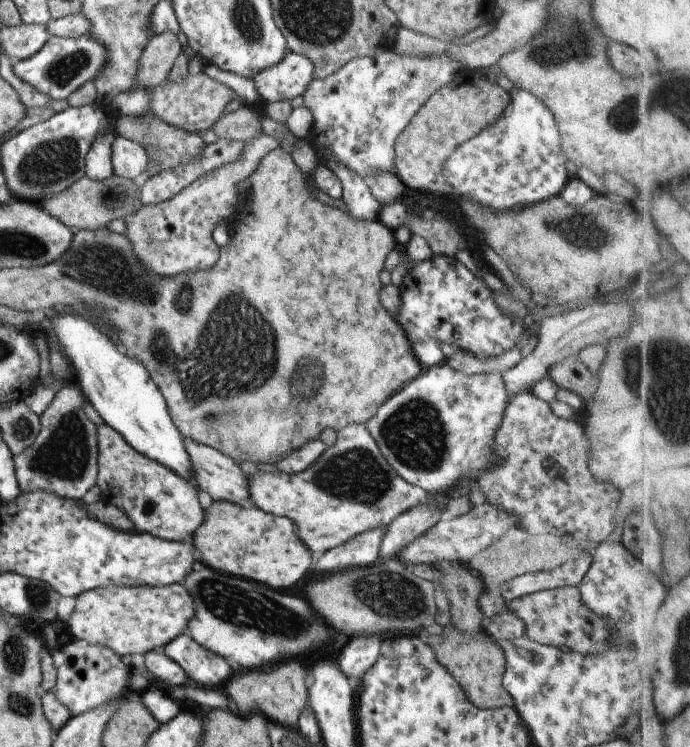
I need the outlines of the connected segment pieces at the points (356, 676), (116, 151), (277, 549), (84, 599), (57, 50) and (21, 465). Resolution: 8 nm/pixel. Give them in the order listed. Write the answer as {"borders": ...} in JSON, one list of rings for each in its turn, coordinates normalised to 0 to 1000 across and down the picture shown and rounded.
{"borders":[[[[522,850],[499,855],[499,859],[501,865],[493,873],[490,892],[512,917],[519,920],[526,902],[548,881],[552,857],[545,850]]],[[[174,182],[164,190],[161,210],[164,233],[193,242],[212,234],[220,222],[213,201],[203,191]]],[[[309,669],[307,675],[296,683],[294,700],[283,712],[280,728],[283,728],[287,750],[297,756],[338,772],[355,774],[381,783],[388,782],[397,790],[409,791],[446,771],[445,766],[455,754],[455,742],[430,712],[429,703],[420,693],[383,685],[365,672],[345,675],[329,669]]],[[[249,780],[243,784],[155,784],[130,788],[110,799],[106,823],[97,833],[97,854],[122,858],[135,863],[158,865],[174,878],[183,876],[210,876],[233,870],[255,850],[270,846],[271,833],[283,821],[281,799],[264,782]]],[[[125,46],[112,52],[72,47],[64,62],[45,76],[19,82],[19,96],[32,110],[41,110],[58,123],[75,131],[97,131],[125,108],[133,108],[146,99],[155,83],[152,62]]],[[[110,513],[93,514],[57,558],[59,574],[46,597],[19,609],[22,633],[32,659],[62,656],[83,661],[83,665],[117,669],[141,648],[141,570],[122,552],[116,526],[117,521]]]]}

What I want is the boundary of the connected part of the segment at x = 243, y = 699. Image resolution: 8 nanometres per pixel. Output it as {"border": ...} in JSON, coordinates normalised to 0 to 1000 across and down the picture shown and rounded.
{"border":[[[435,886],[400,888],[364,898],[341,900],[325,916],[325,926],[343,956],[358,961],[365,954],[380,954],[386,963],[400,965],[413,973],[429,975],[435,954],[446,945],[448,908]]]}

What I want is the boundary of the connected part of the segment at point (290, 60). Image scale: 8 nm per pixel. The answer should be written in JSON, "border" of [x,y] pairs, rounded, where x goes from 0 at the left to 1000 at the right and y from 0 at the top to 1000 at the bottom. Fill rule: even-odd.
{"border":[[[417,68],[403,87],[378,94],[365,107],[380,137],[422,135],[429,129],[439,129],[445,115],[455,107],[454,94],[454,83],[446,76]]]}

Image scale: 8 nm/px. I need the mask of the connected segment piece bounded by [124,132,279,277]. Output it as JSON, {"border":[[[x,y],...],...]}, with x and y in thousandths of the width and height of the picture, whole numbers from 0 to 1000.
{"border":[[[386,177],[354,191],[348,212],[325,221],[270,248],[258,260],[241,270],[223,276],[206,276],[180,296],[199,347],[203,347],[222,365],[248,371],[270,363],[306,360],[317,344],[317,329],[310,324],[307,309],[322,293],[333,295],[342,276],[342,246],[362,238],[380,210],[404,197],[404,189]]]}

